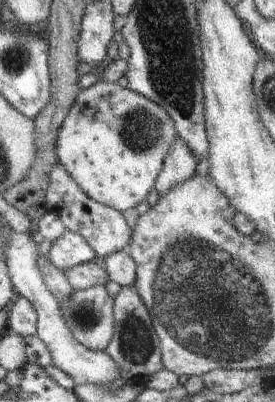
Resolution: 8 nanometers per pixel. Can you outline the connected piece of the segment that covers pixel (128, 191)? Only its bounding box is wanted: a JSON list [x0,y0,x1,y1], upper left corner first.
[55,79,177,213]

